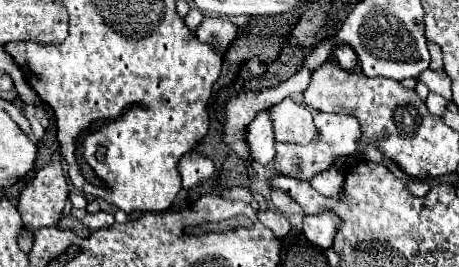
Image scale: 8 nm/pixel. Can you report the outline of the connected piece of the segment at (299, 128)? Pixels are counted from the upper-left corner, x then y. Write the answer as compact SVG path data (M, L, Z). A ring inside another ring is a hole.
M285 97L281 103L269 107L269 115L273 121L275 141L309 143L309 139L313 139L313 135L317 135L317 129L313 127L311 111L295 101L291 101L291 97Z

